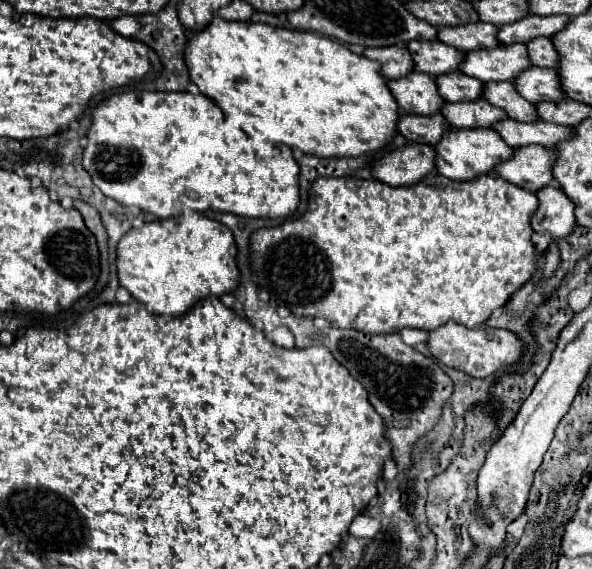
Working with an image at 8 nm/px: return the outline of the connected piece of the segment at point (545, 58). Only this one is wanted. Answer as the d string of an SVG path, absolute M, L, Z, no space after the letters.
M535 38L527 44L531 62L535 66L543 68L557 68L559 66L559 52L555 52L553 40L551 38Z

